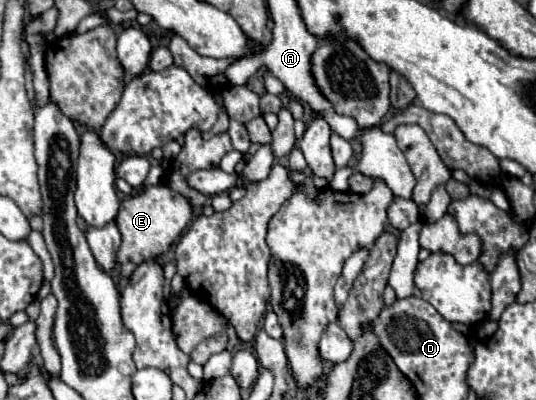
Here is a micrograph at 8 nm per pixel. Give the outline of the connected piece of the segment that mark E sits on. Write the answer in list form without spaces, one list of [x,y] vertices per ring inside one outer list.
[[[165,184],[149,186],[143,192],[133,192],[125,200],[121,200],[119,214],[115,222],[119,224],[119,232],[123,236],[121,248],[117,252],[117,264],[123,262],[135,262],[141,264],[143,260],[159,258],[169,250],[169,246],[179,238],[187,222],[191,220],[191,204],[187,204],[187,198],[179,192],[167,188]]]

